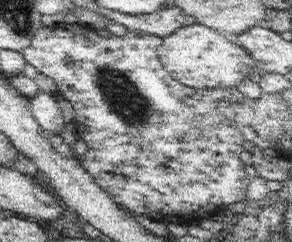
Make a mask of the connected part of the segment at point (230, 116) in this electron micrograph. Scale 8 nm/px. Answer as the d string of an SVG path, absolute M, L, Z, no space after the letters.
M57 24L53 27L42 27L33 35L31 42L22 50L24 60L36 68L37 73L45 74L51 77L58 86L57 94L67 99L76 112L76 120L74 124L88 144L85 154L78 157L78 161L89 171L89 174L100 184L101 188L109 193L109 196L119 208L131 212L132 216L148 216L153 220L161 222L175 222L181 226L189 226L199 221L207 222L210 214L219 212L223 206L227 204L235 204L239 200L245 198L245 190L249 186L250 177L243 169L244 165L239 159L239 154L245 150L243 144L245 139L237 128L239 120L237 112L241 108L243 112L243 100L245 95L241 93L236 85L225 87L195 87L191 85L181 84L181 81L174 79L161 64L158 56L158 48L162 45L164 37L157 34L141 32L140 30L129 29L127 34L122 37L112 35L109 38L101 37L99 31L82 24L73 24L73 26L65 26L65 24Z

